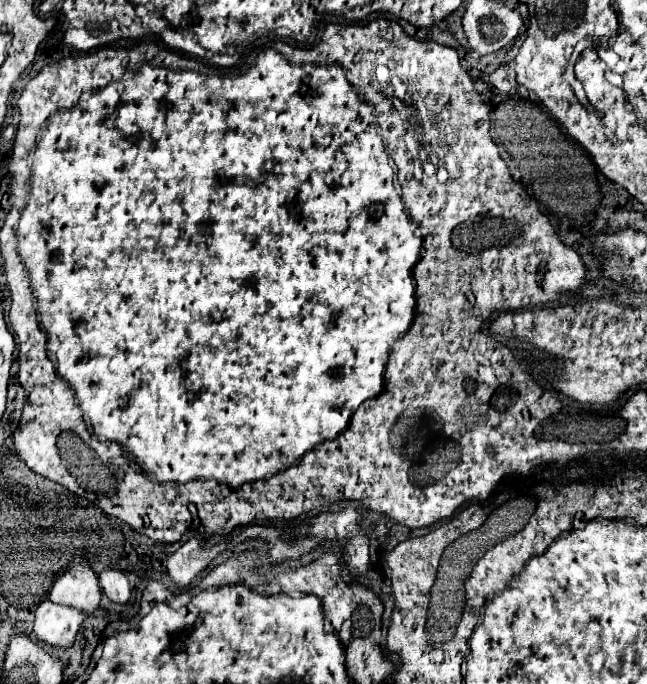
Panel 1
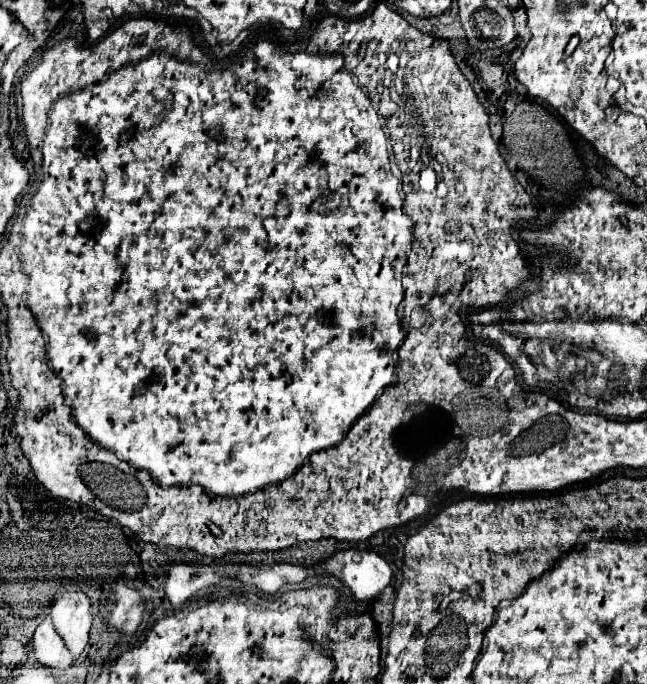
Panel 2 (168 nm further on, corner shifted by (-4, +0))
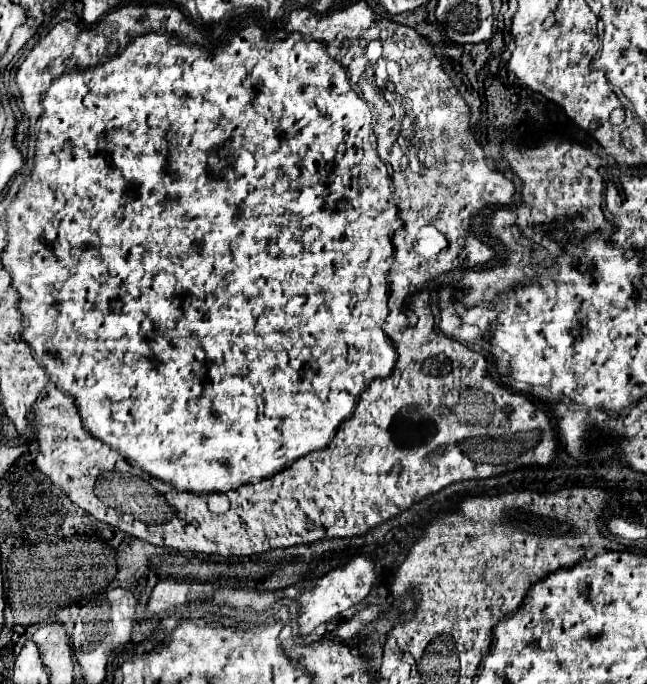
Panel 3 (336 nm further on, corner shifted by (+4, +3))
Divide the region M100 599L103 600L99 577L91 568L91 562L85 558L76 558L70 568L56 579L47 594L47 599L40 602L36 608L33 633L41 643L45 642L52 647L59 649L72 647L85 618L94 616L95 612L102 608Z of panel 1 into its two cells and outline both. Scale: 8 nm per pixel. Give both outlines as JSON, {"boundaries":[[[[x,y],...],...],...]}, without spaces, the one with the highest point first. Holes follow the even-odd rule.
{"boundaries":[[[[76,558],[70,568],[58,577],[47,599],[55,604],[62,604],[75,608],[87,617],[94,616],[100,610],[100,599],[103,600],[99,586],[99,577],[96,576],[91,562],[85,558]]],[[[49,599],[40,602],[35,611],[33,633],[36,638],[56,648],[70,648],[86,616],[75,608],[55,604]]]]}

